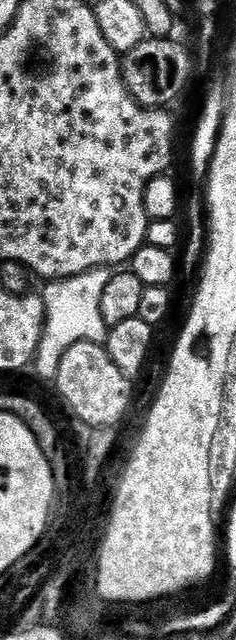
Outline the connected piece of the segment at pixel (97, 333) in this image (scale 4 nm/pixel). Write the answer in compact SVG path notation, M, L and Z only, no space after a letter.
M109 267L93 268L82 274L68 277L67 280L51 280L45 285L43 300L46 303L46 326L42 329L38 354L32 361L44 379L53 381L60 370L64 354L76 342L96 342L102 344L108 335L104 314L100 314L100 297L104 286L108 286L112 272Z

